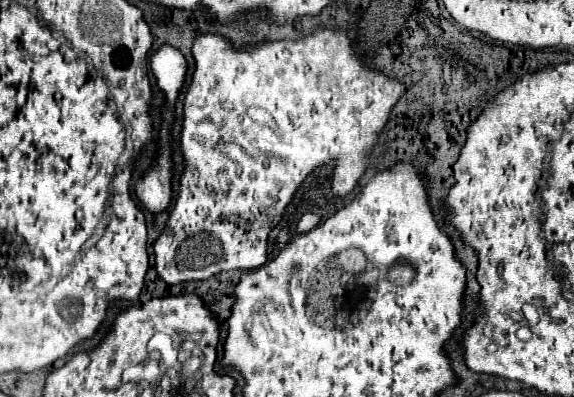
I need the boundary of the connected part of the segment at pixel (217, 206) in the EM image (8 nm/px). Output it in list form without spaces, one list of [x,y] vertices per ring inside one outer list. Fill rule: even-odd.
[[[319,29],[317,33],[299,39],[299,41],[275,41],[275,43],[263,43],[251,51],[235,51],[231,45],[217,35],[199,35],[193,43],[193,57],[195,57],[195,73],[191,87],[185,93],[185,119],[183,119],[183,131],[181,131],[181,147],[183,147],[183,159],[185,159],[185,173],[181,175],[181,185],[179,185],[179,195],[175,201],[175,207],[171,209],[169,221],[165,225],[165,231],[161,237],[155,241],[155,269],[159,277],[167,285],[177,285],[183,281],[199,281],[199,279],[209,279],[221,271],[231,271],[231,269],[241,269],[241,271],[251,271],[261,267],[267,261],[267,237],[271,229],[281,221],[285,207],[291,203],[295,197],[297,189],[301,183],[311,175],[317,167],[321,165],[331,165],[331,193],[333,195],[347,195],[349,191],[355,189],[359,177],[363,175],[367,167],[367,155],[371,153],[371,147],[377,141],[379,131],[387,123],[391,107],[397,103],[397,99],[403,95],[405,87],[389,79],[381,73],[369,71],[363,61],[355,55],[353,47],[349,45],[349,39],[345,33],[329,31],[329,29]]]

